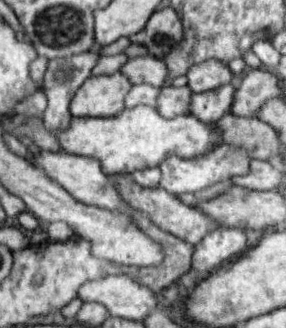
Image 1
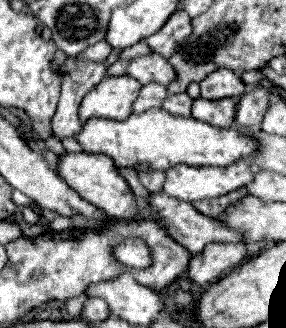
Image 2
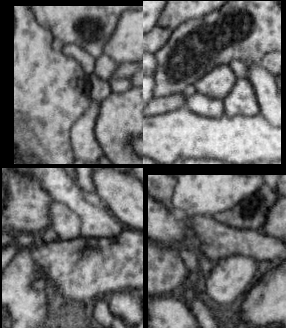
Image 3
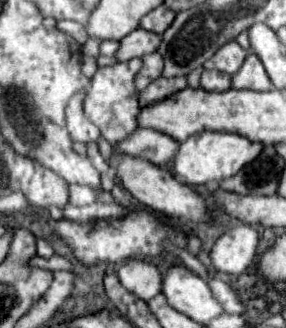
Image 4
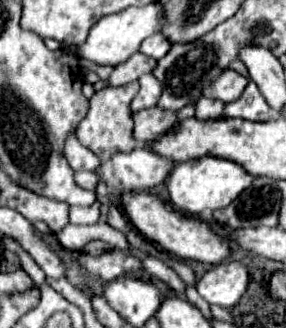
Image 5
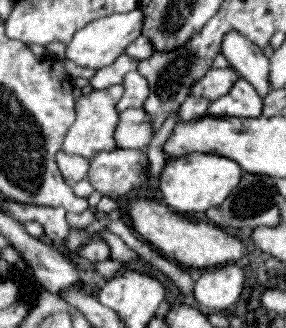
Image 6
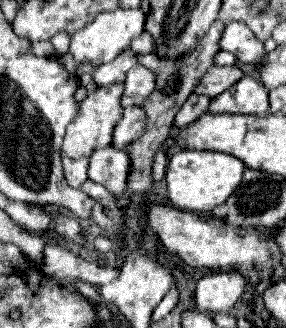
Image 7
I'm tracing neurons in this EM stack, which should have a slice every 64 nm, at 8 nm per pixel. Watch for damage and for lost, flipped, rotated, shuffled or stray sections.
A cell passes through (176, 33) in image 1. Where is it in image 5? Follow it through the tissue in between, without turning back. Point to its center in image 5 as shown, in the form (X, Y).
(157, 46)

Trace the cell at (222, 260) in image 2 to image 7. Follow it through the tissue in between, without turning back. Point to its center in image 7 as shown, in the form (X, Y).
(218, 291)

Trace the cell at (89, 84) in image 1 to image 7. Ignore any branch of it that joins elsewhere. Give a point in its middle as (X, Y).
(100, 111)

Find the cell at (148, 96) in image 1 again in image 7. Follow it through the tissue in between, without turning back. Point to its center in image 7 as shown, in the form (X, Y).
(140, 83)

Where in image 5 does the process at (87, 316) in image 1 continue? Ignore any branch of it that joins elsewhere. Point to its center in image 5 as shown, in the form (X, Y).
(136, 301)

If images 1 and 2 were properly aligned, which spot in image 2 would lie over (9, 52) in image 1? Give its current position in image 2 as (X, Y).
(25, 44)

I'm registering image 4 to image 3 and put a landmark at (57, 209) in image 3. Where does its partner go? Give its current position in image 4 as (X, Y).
(63, 186)

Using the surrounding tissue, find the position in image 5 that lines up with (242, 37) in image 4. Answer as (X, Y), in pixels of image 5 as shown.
(243, 67)

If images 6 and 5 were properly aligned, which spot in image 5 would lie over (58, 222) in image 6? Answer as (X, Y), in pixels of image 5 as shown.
(64, 218)

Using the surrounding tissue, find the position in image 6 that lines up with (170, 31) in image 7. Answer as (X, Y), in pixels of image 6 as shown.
(164, 34)

